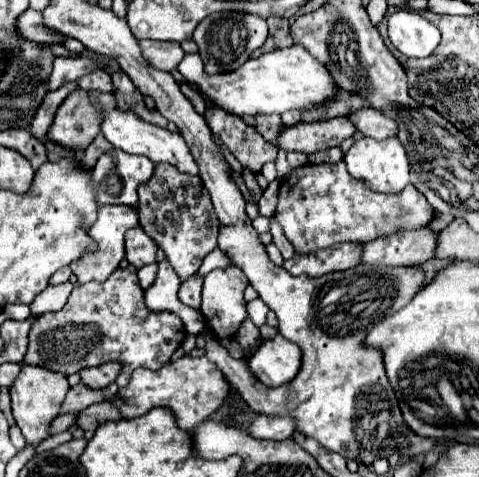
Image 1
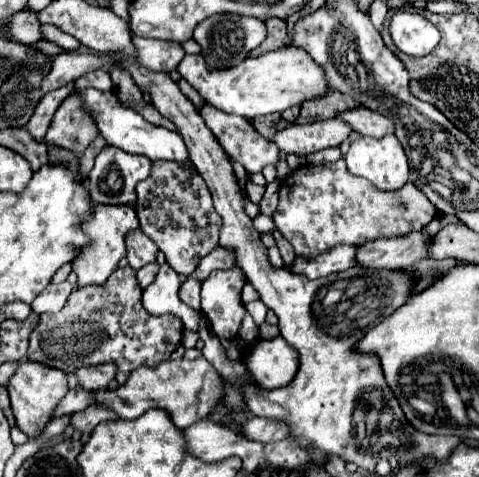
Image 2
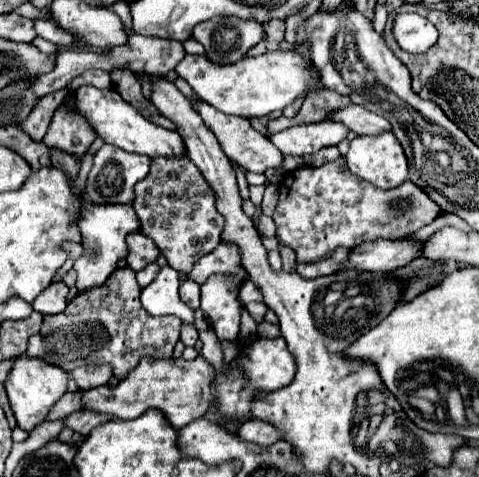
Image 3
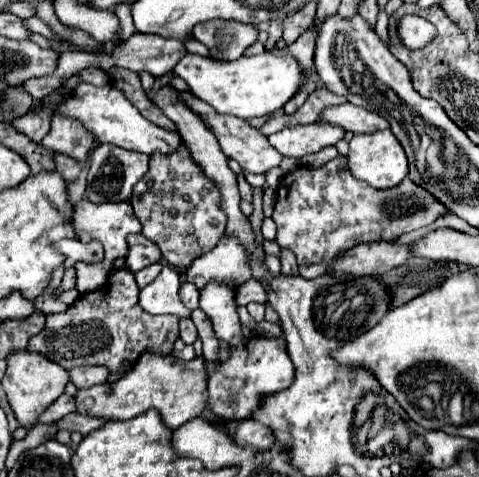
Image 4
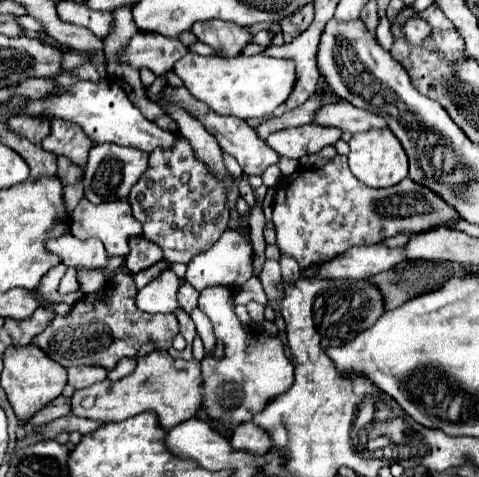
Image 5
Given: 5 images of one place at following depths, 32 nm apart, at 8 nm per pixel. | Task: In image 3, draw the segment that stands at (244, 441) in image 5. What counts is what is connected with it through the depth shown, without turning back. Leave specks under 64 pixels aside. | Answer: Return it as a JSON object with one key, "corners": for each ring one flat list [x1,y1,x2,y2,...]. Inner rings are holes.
{"corners":[[250,418,242,424,242,428,238,430,238,436,242,440,248,440,248,442,254,442,254,444,262,444,262,446,270,446,278,440,282,440,282,430,276,428,274,424,268,424,264,420,256,420,256,418]]}

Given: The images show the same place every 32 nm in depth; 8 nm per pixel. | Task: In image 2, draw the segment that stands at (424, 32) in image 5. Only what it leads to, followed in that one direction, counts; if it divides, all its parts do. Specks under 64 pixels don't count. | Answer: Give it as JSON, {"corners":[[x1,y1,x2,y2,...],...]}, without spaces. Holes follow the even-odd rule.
{"corners":[[398,10,390,18,390,36,400,52,408,56,426,56,440,42,440,32,418,12]]}

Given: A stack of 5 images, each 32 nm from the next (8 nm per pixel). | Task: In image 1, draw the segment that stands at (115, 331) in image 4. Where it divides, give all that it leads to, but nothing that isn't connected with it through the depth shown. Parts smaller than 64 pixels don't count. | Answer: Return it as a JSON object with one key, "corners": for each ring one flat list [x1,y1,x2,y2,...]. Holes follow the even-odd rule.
{"corners":[[128,266,118,268,106,282,76,286,60,312,36,316,30,328,30,344,24,364,36,364,70,376,84,368,114,360,124,364,118,376,118,386,124,388,138,366,158,370,168,364,184,338,186,328,176,314,156,314,144,304,144,290,138,284,136,268]]}

